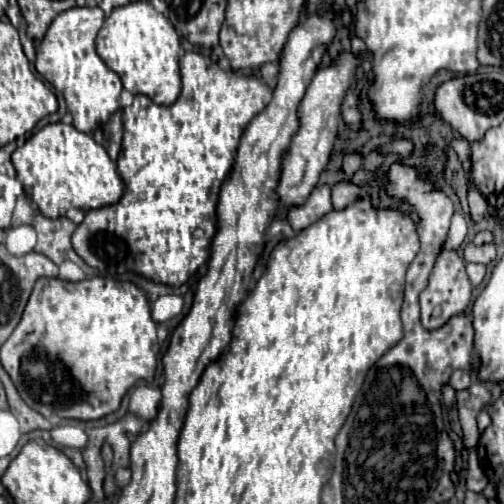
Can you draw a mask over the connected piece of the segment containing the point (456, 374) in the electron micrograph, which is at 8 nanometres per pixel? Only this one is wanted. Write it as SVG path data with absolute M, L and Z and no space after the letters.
M454 370L448 384L450 384L454 390L464 390L464 388L470 386L470 374L468 374L466 370Z

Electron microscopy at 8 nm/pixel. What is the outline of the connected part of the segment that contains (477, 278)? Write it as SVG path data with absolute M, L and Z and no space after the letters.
M466 264L466 272L468 272L468 278L474 286L478 286L482 280L484 280L484 274L486 274L486 266L484 264Z

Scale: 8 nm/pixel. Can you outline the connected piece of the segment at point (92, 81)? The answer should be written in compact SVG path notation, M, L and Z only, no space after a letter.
M98 6L66 10L64 14L58 14L58 18L50 24L46 36L36 50L34 66L38 74L44 76L54 86L54 90L62 92L66 108L74 118L74 126L86 134L94 132L98 126L110 120L110 116L118 110L118 96L122 92L122 82L118 74L102 62L94 48L96 34L102 28L104 20L106 14Z

